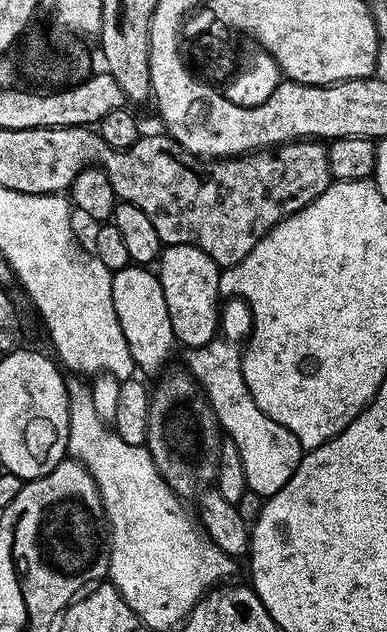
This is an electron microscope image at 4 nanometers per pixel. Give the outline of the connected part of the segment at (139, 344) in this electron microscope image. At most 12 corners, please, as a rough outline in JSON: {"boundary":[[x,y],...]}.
{"boundary":[[114,271],[112,296],[136,367],[162,371],[177,343],[158,273]]}

